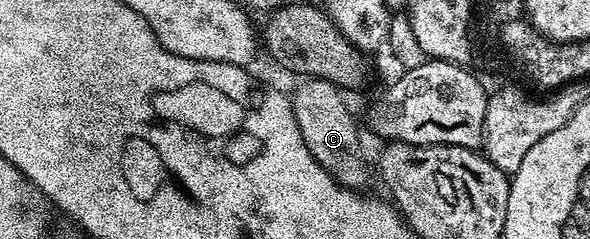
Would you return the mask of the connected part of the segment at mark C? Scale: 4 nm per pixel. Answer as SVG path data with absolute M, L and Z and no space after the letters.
M323 78L299 81L292 95L292 105L300 136L308 144L308 152L341 186L362 188L366 182L366 162L358 151L358 126L346 107L347 95Z

